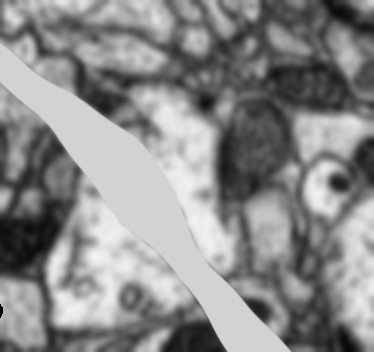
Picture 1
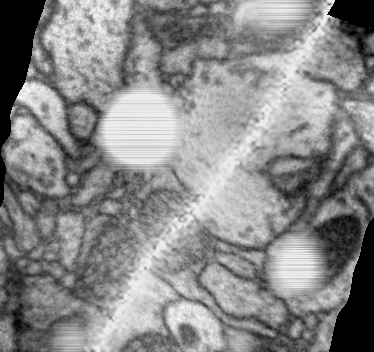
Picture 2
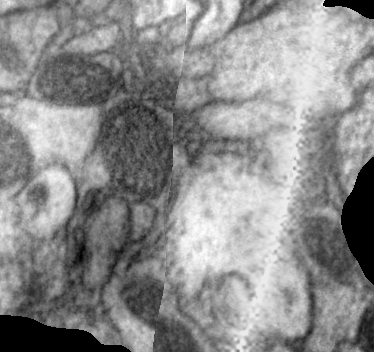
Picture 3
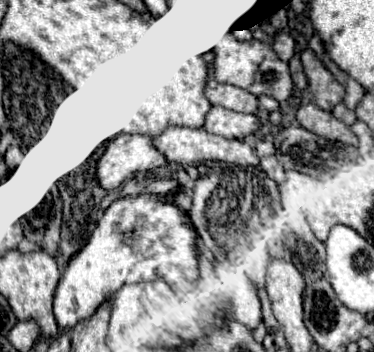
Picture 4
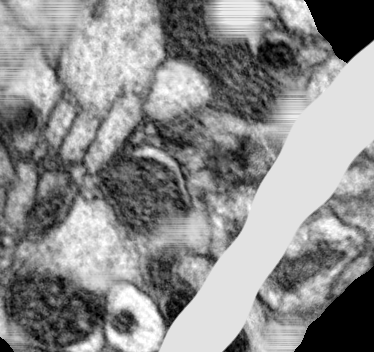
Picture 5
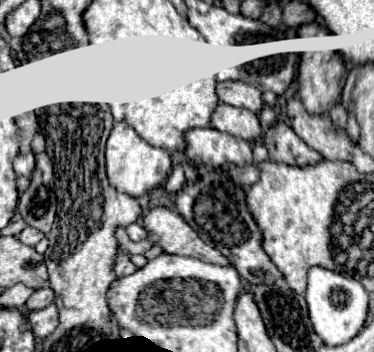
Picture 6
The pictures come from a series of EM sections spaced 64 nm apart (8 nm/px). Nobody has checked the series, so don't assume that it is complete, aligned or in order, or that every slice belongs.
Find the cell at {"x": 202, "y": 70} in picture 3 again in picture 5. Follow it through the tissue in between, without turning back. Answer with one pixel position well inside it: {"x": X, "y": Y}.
{"x": 62, "y": 118}

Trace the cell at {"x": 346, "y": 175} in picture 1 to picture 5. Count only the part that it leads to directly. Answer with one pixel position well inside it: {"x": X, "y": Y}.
{"x": 135, "y": 325}

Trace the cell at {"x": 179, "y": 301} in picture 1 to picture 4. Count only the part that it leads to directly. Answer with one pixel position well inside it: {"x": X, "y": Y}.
{"x": 141, "y": 236}

